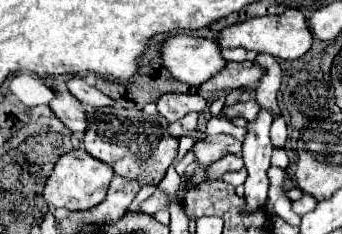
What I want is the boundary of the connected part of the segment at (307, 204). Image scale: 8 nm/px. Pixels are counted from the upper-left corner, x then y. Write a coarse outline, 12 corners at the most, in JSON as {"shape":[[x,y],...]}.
{"shape":[[304,195],[292,203],[298,215],[314,211],[316,197]]}

